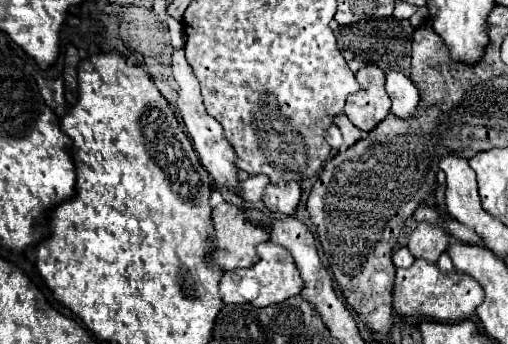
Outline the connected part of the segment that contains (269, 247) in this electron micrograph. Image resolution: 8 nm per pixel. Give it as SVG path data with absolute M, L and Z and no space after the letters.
M263 242L257 246L257 254L259 254L259 262L253 264L251 268L243 268L243 270L229 270L223 274L221 278L221 298L225 304L253 304L257 308L265 308L271 304L281 304L291 296L297 296L303 288L303 280L299 276L297 266L293 264L293 256L273 244L273 242Z

